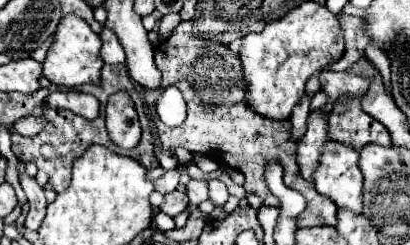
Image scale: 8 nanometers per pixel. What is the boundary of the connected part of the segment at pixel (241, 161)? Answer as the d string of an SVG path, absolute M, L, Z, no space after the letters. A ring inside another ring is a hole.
M185 21L179 23L175 33L163 41L157 49L157 55L163 57L157 59L157 67L163 71L163 81L157 91L145 91L145 99L149 103L153 121L157 125L157 135L161 139L161 145L165 149L173 147L185 147L191 153L203 153L211 159L215 159L219 165L227 165L231 169L237 169L245 175L245 191L257 193L263 199L263 205L275 205L277 199L269 195L269 189L265 187L263 169L269 159L281 161L285 167L285 185L299 191L307 199L307 207L297 219L297 227L313 227L313 225L337 225L337 211L339 207L329 199L315 191L315 187L301 179L295 163L295 151L297 143L291 139L291 127L289 121L273 121L265 119L261 115L255 115L245 105L245 81L243 81L243 67L237 53L231 53L227 45L219 45L215 41L205 41L201 37L195 37L191 31L193 23ZM175 85L185 101L187 101L187 119L181 127L167 127L159 121L155 113L157 99L161 97L161 91Z

